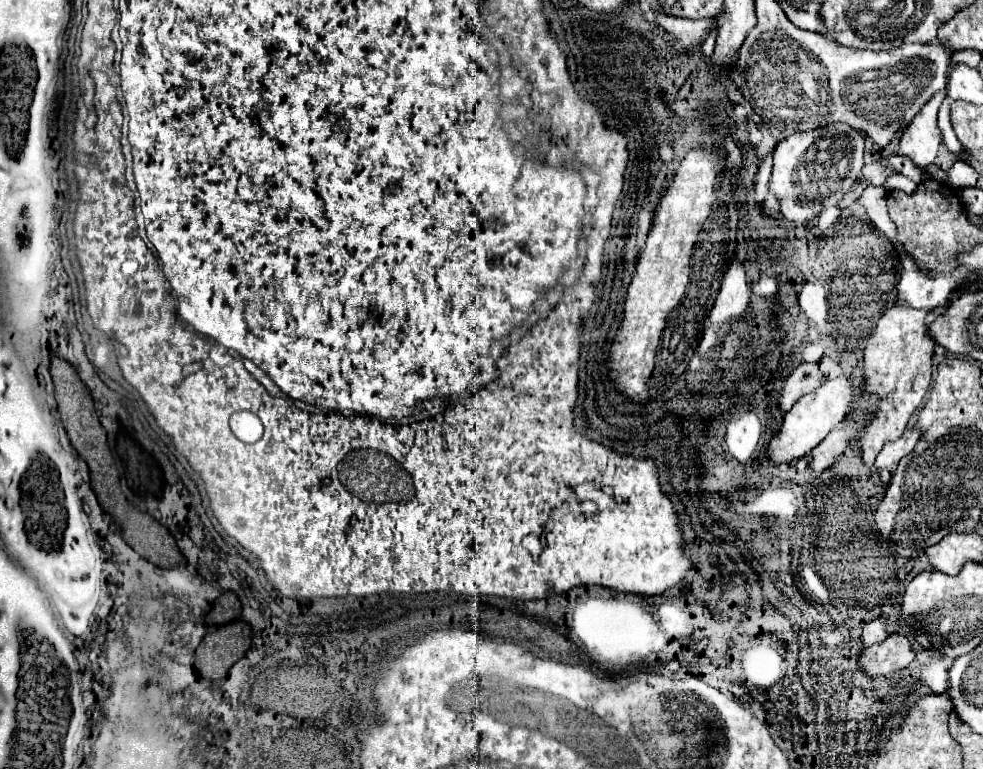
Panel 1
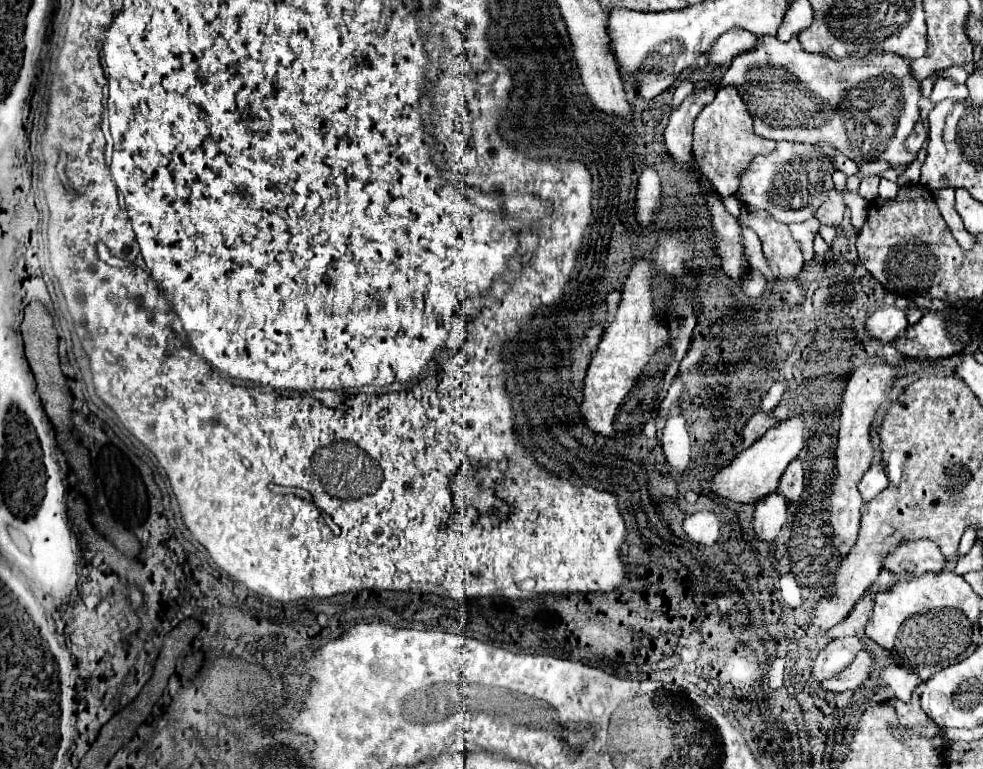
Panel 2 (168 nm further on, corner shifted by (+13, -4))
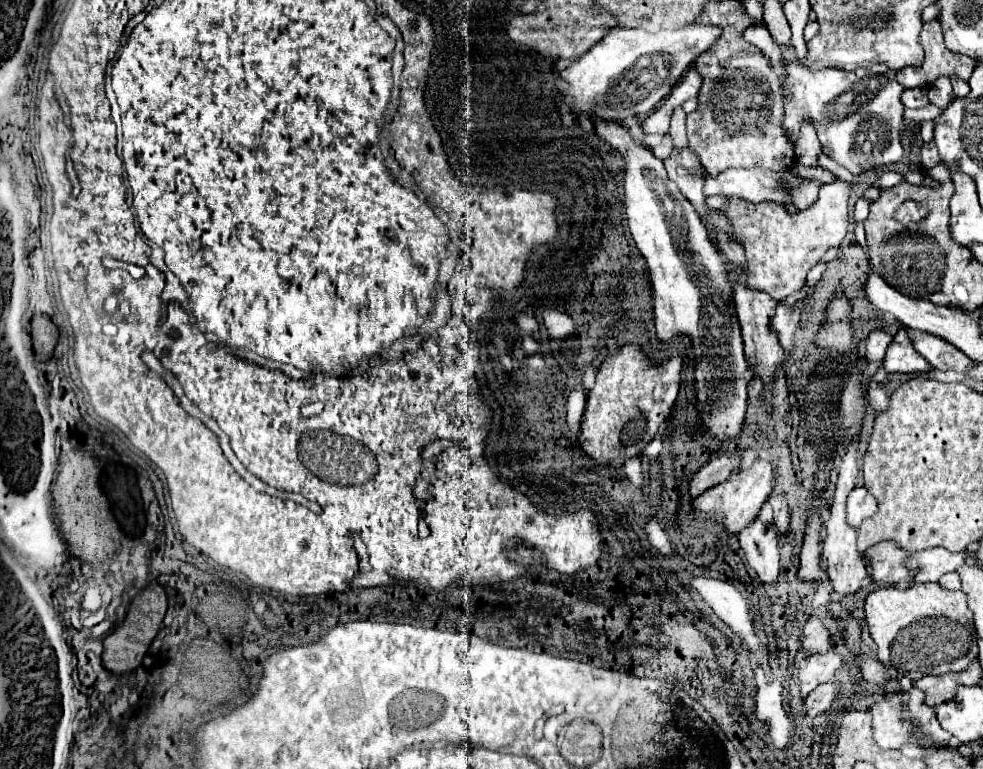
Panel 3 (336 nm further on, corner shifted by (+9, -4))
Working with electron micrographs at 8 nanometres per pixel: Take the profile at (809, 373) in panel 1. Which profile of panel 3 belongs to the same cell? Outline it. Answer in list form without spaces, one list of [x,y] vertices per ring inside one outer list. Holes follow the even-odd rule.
[[[725,453],[725,455],[715,457],[713,461],[709,461],[705,467],[701,467],[689,481],[691,499],[699,497],[713,485],[719,485],[721,481],[725,481],[731,475],[731,471],[735,467],[739,467],[739,461],[741,461],[741,453]]]

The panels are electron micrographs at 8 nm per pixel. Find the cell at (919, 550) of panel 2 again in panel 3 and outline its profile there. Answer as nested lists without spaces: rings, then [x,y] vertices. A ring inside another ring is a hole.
[[[881,543],[865,551],[871,565],[871,579],[885,585],[903,585],[909,583],[909,571],[905,571],[905,559],[909,551],[899,551],[895,543]]]

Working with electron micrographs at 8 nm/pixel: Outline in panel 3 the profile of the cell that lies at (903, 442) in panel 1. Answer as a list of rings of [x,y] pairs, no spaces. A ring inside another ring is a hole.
[[[855,487],[847,497],[847,523],[857,529],[865,519],[877,511],[877,501],[865,487]]]

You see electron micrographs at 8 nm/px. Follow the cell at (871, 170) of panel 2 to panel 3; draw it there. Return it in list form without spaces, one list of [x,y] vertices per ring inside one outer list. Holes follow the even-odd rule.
[[[833,181],[821,185],[819,199],[805,211],[795,215],[787,213],[777,203],[749,203],[739,197],[727,197],[727,205],[719,207],[731,227],[733,239],[743,245],[747,263],[737,273],[739,283],[769,293],[771,297],[787,297],[805,285],[807,273],[817,265],[823,253],[839,247],[849,225],[849,183]]]

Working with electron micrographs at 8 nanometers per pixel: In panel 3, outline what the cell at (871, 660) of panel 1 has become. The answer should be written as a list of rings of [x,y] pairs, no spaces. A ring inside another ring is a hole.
[[[823,683],[819,687],[815,687],[805,699],[803,699],[803,711],[809,717],[815,717],[823,711],[827,711],[831,707],[831,703],[835,701],[839,691],[839,683]]]

